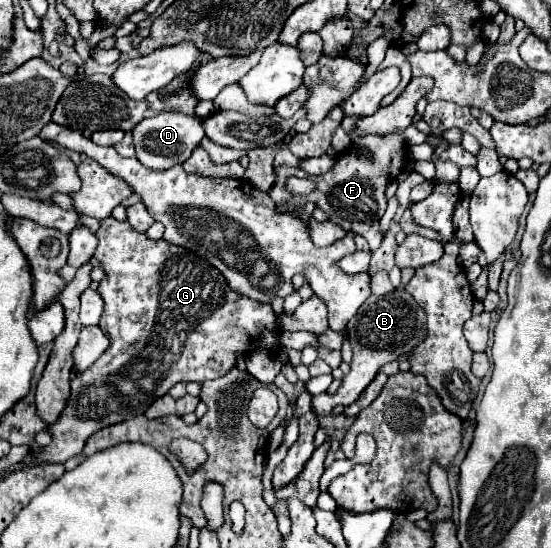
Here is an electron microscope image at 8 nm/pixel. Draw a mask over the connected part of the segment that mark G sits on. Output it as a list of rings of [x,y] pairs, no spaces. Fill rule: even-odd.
[[[109,217],[109,219],[103,219],[103,221],[101,221],[101,229],[97,231],[97,239],[99,239],[99,245],[97,245],[97,249],[95,249],[95,259],[97,259],[97,261],[101,263],[101,267],[107,271],[107,277],[99,283],[99,291],[101,291],[101,297],[103,297],[103,301],[105,301],[105,311],[103,311],[103,317],[101,317],[99,327],[103,329],[103,333],[109,337],[111,343],[109,343],[109,349],[107,349],[87,371],[83,371],[83,373],[79,375],[79,381],[81,381],[85,387],[73,387],[71,399],[69,399],[65,411],[61,413],[61,419],[57,419],[57,423],[55,423],[53,427],[49,427],[49,431],[51,431],[51,435],[53,435],[53,443],[51,443],[49,447],[37,451],[35,455],[25,457],[23,463],[31,463],[33,459],[37,459],[37,461],[51,461],[51,463],[65,463],[69,457],[73,457],[73,455],[77,455],[77,453],[83,451],[85,441],[87,441],[93,433],[97,433],[97,431],[101,431],[101,429],[105,429],[105,427],[109,427],[109,425],[115,425],[115,423],[133,419],[135,415],[141,415],[155,399],[163,397],[175,383],[179,383],[179,381],[199,381],[199,383],[203,383],[203,381],[207,381],[207,379],[217,379],[217,377],[225,375],[225,371],[229,371],[229,367],[233,367],[233,365],[237,363],[235,359],[237,359],[237,353],[239,353],[239,351],[247,353],[249,349],[265,347],[265,349],[271,349],[273,353],[279,353],[279,351],[283,349],[283,347],[279,345],[279,331],[275,331],[277,325],[275,325],[275,313],[273,313],[271,305],[269,305],[269,307],[261,307],[261,303],[253,303],[253,299],[245,299],[245,297],[241,297],[241,295],[235,295],[235,291],[229,291],[229,287],[227,287],[225,279],[221,277],[221,273],[219,273],[215,267],[211,267],[209,263],[205,263],[205,259],[193,255],[193,251],[185,251],[183,247],[169,245],[169,243],[163,241],[163,239],[153,241],[153,239],[149,239],[145,233],[135,231],[127,221],[117,221],[115,217]]]

